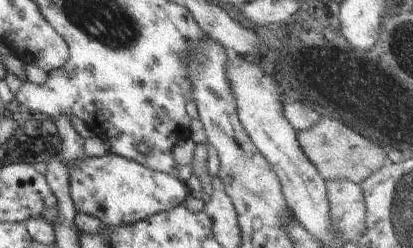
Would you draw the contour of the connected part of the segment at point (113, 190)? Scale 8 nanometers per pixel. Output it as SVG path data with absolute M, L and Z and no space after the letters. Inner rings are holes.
M58 115L53 121L57 126L61 138L61 161L69 166L69 191L77 213L96 217L105 226L126 226L147 219L152 215L169 211L174 207L181 206L184 199L189 195L187 185L173 177L171 174L156 172L144 165L138 164L132 159L111 153L101 157L90 157L83 147L84 138L70 124L69 116Z

